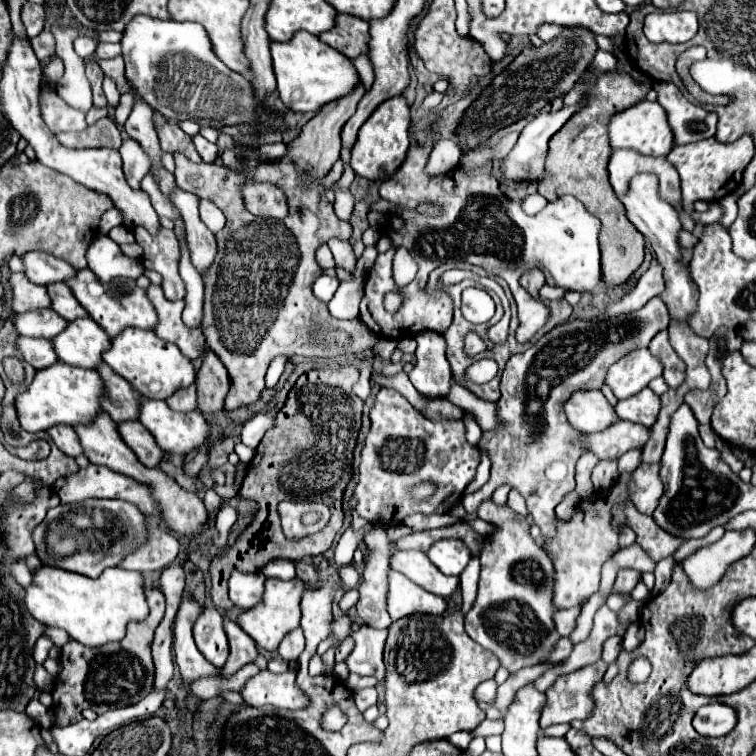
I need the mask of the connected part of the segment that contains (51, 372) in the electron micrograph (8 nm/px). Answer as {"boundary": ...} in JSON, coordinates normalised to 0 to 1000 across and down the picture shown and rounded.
{"boundary":[[[75,478],[73,483],[49,491],[38,515],[33,520],[22,522],[22,549],[25,549],[28,565],[33,570],[44,570],[44,573],[65,567],[70,562],[91,562],[91,565],[118,562],[134,546],[134,528],[136,525],[139,525],[139,507],[136,507],[134,496],[128,496],[128,491],[115,491],[115,488]]]}

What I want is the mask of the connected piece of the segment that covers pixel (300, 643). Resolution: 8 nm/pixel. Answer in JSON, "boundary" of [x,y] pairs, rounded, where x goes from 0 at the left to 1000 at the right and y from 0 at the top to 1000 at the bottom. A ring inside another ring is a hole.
{"boundary":[[[393,829],[393,832],[382,835],[382,837],[374,843],[374,848],[372,848],[372,853],[369,853],[369,866],[372,866],[377,874],[390,874],[390,872],[396,869],[396,864],[401,861],[401,856],[403,856],[401,835],[398,835],[398,829]]]}

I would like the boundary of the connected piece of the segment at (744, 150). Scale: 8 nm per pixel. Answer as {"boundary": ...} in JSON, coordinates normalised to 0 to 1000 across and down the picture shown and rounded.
{"boundary":[[[983,179],[972,189],[951,189],[946,181],[930,184],[922,189],[909,189],[909,192],[896,192],[885,202],[885,216],[896,224],[901,231],[901,253],[903,253],[903,300],[909,306],[917,306],[917,290],[906,284],[909,279],[917,276],[917,269],[922,265],[935,267],[951,266],[954,262],[970,255],[980,245],[980,229],[983,224],[993,216],[999,205],[999,189],[991,179]]]}

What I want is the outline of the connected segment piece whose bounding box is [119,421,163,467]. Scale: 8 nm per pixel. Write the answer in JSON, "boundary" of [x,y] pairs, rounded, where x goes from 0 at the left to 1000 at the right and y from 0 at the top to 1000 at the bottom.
{"boundary":[[[184,557],[157,560],[157,573],[192,618],[208,618],[213,612],[216,597],[208,591],[202,575]]]}

